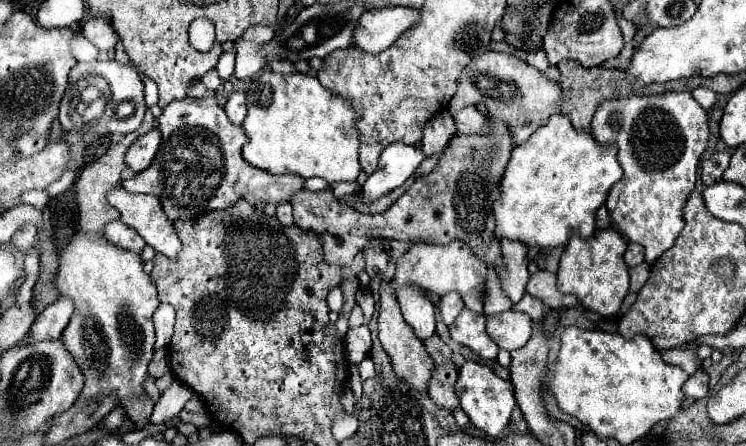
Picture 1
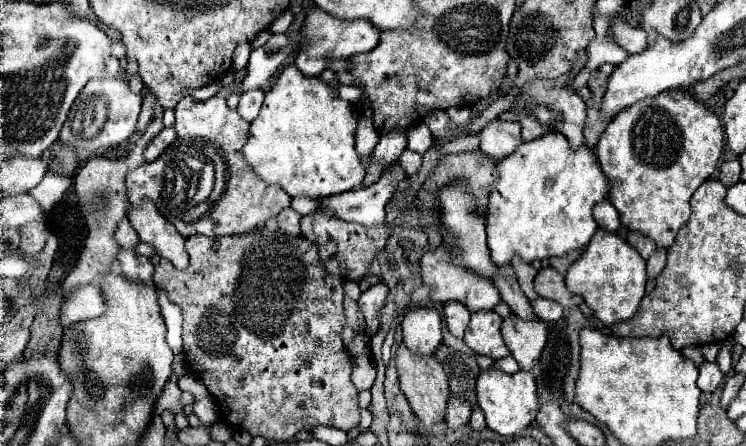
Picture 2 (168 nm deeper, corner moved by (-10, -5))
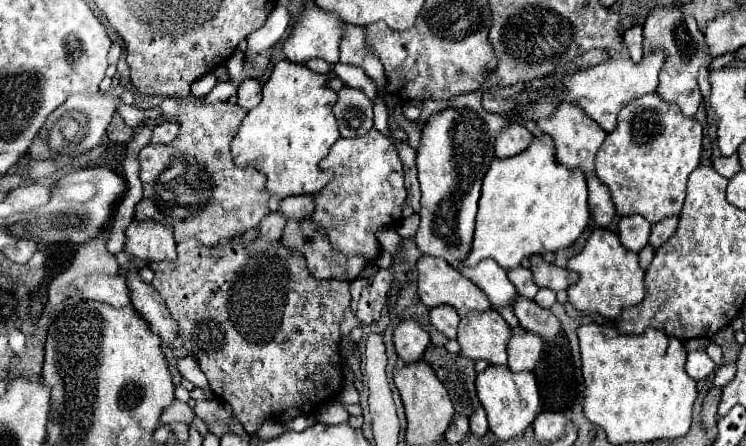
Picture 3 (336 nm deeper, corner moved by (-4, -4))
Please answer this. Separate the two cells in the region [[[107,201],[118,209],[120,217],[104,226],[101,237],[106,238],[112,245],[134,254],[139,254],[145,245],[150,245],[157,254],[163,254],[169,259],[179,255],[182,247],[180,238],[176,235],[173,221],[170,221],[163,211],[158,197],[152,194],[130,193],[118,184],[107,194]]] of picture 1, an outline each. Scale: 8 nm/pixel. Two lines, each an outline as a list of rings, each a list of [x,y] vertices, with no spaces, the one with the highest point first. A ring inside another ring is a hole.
[[[118,184],[117,187],[114,187],[107,194],[107,201],[112,207],[118,209],[120,221],[136,231],[147,245],[154,248],[157,254],[163,254],[169,259],[174,259],[179,255],[179,251],[181,251],[182,247],[180,238],[176,235],[173,221],[170,221],[166,212],[163,211],[162,204],[160,200],[158,200],[158,197],[152,194],[130,193]]]
[[[120,219],[107,223],[101,237],[106,238],[112,245],[134,254],[142,252],[142,249],[147,245],[136,231],[127,227]]]

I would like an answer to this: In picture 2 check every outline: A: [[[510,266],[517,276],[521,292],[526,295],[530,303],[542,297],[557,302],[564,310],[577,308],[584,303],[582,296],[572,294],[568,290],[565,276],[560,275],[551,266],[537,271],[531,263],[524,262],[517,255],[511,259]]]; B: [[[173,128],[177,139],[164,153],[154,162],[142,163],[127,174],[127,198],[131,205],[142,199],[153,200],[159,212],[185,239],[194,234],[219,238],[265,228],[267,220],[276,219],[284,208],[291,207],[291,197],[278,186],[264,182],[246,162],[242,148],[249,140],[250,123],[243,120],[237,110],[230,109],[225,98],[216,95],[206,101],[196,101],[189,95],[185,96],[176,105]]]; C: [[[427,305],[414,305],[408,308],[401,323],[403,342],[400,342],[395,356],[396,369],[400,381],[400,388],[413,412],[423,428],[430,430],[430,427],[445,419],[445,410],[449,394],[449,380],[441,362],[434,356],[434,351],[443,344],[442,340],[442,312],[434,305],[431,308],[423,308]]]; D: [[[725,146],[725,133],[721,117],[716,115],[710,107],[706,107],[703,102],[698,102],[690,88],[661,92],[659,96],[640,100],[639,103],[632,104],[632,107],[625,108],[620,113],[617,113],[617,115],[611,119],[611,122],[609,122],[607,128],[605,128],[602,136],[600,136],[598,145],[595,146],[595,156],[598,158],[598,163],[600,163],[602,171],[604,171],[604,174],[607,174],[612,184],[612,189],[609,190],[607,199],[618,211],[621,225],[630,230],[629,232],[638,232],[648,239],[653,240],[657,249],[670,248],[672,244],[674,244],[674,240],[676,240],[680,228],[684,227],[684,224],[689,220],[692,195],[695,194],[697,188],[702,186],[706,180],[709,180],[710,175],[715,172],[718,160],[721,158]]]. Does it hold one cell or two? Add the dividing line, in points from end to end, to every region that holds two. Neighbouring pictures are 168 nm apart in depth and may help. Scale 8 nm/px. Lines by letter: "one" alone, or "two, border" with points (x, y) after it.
A: two, border (537, 271), (533, 279), (533, 290), (538, 296)
B: one
C: two, border (402, 343), (416, 353), (432, 355)
D: one

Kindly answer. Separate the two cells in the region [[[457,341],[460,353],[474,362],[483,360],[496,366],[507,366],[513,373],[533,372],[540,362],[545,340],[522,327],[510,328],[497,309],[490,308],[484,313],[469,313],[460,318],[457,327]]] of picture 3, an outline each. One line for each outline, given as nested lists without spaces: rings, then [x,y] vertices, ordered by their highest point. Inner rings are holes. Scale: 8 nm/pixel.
[[[490,308],[484,313],[469,313],[460,318],[457,341],[460,353],[474,362],[483,360],[496,366],[507,366],[507,343],[511,337],[503,315]]]
[[[522,327],[511,328],[511,333],[507,343],[508,369],[513,373],[533,372],[543,354],[545,340]]]

